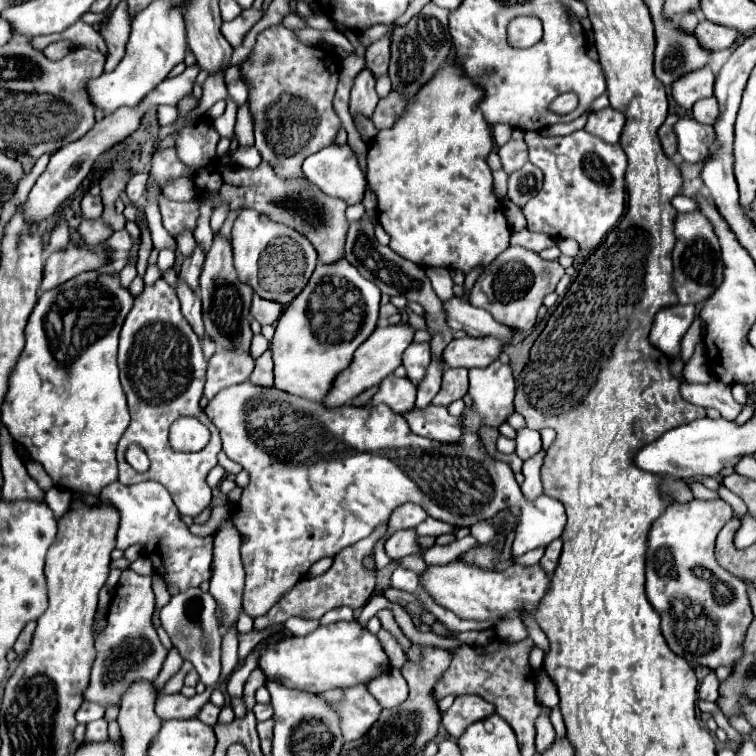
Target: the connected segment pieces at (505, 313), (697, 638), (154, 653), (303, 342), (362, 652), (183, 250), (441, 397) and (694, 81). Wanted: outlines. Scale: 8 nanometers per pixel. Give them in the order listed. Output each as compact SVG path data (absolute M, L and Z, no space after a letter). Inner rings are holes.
M510 246L488 268L482 270L472 288L470 304L474 304L476 308L484 308L500 324L518 330L532 330L544 296L554 292L562 276L564 268L560 266L558 260L542 260L536 252L530 252L520 246Z
M724 500L676 502L652 524L648 534L646 594L654 610L662 616L662 634L672 652L692 656L710 670L734 666L742 656L746 628L754 620L746 582L724 570L714 558L716 536L734 517L733 509ZM706 570L710 570L712 582L702 578Z
M126 568L122 572L122 578L116 586L116 592L108 608L108 626L100 636L96 636L98 656L92 666L90 686L84 692L86 700L106 704L106 706L118 704L120 696L132 682L136 680L152 682L158 676L168 652L162 646L150 622L152 612L154 612L154 592L152 592L150 576L142 576Z
M340 260L340 264L318 264L312 280L300 292L296 302L292 302L286 312L276 322L276 334L272 340L272 358L274 358L274 386L312 402L322 402L332 388L336 376L348 368L356 348L374 332L378 324L380 308L380 290L370 280L364 280L352 264Z
M352 620L318 626L312 634L302 638L292 636L272 642L260 656L258 666L264 668L268 680L282 682L288 688L326 692L330 688L350 688L356 684L368 684L390 666L390 660L378 636L372 634L366 626L360 626L358 620Z
M184 232L184 236L180 236L180 240L176 240L178 242L178 252L186 258L186 256L190 256L192 252L194 252L194 248L196 248L196 240L194 240L194 236L192 236L192 232Z
M446 368L442 376L442 388L434 396L434 404L448 406L454 400L460 400L468 392L468 370L466 368Z
M710 66L700 68L700 72L690 72L672 84L674 100L684 108L690 110L696 100L708 98L714 94L714 72Z

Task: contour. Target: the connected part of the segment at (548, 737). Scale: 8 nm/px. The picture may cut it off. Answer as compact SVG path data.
M540 714L536 718L536 750L542 754L544 748L548 748L548 744L552 744L552 740L556 740L554 726L552 726L548 716Z

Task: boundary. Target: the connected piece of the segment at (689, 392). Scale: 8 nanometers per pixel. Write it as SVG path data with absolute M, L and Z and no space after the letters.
M714 380L712 384L684 384L680 388L682 396L702 408L716 408L726 420L736 420L736 416L742 410L742 404L738 404L732 398L730 384L724 384L722 380Z

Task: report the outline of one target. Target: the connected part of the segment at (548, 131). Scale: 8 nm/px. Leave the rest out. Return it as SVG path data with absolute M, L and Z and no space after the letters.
M582 114L580 118L568 122L568 124L550 124L542 130L542 134L544 136L566 136L566 134L572 134L572 132L584 128L584 124L586 124L586 114Z

